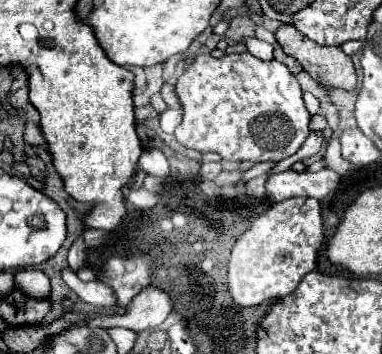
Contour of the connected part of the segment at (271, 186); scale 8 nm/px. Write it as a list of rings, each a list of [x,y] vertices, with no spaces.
[[[288,169],[266,179],[266,197],[270,201],[284,201],[290,197],[314,197],[320,201],[332,195],[338,185],[340,175],[332,169],[322,169],[318,173],[296,173]]]

